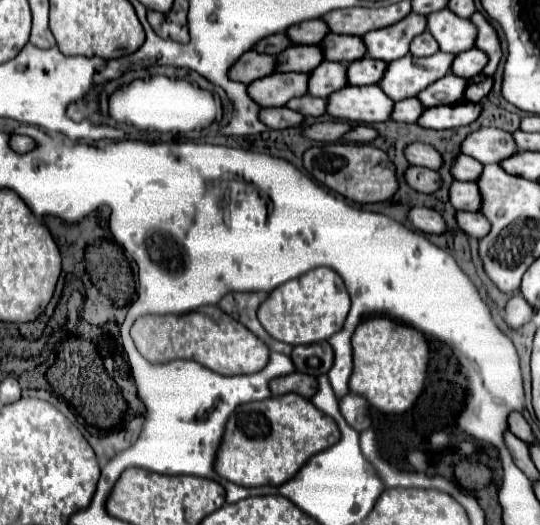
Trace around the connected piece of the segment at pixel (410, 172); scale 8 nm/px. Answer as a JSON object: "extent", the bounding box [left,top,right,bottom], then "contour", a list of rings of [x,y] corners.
{"extent":[405,167,441,193],"contour":[[[409,167],[405,173],[407,183],[421,193],[435,193],[441,187],[441,177],[437,171],[425,167]]]}

